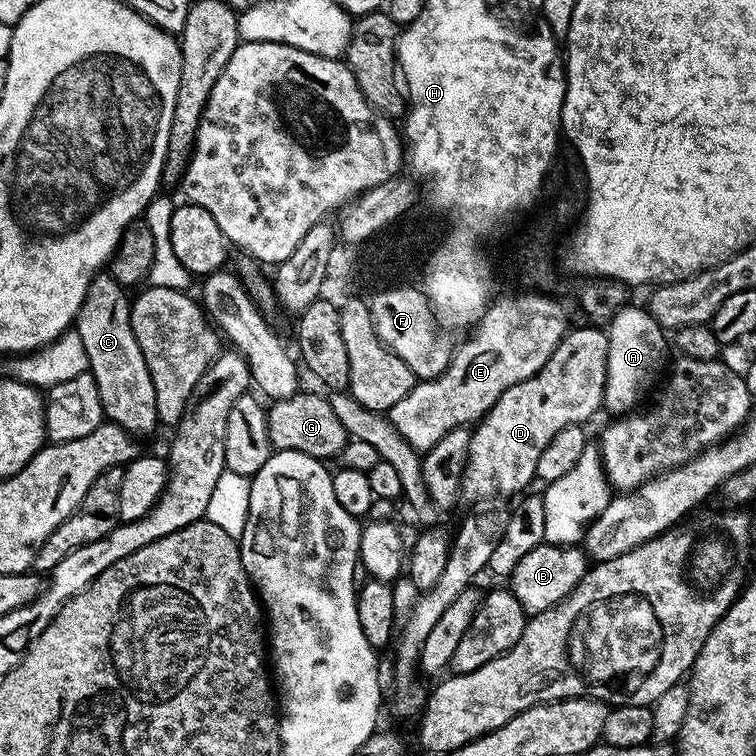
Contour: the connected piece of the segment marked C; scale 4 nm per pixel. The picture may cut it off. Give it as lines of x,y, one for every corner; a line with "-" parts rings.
102,270
86,290
86,298
76,315
74,330
78,338
82,338
82,346
86,346
88,371
96,379
98,398
105,417
133,436
143,438
147,432
158,428
160,415
156,409
154,382
150,378
142,346
138,346
138,338
134,338
131,313
129,293
113,276

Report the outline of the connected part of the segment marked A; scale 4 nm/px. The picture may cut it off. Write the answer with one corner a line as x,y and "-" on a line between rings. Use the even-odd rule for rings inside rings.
626,306
620,313
613,318
606,326
608,337
608,361
606,362
606,386
604,387
605,409
616,412
612,414
627,414
641,403
640,399
648,392
648,387
656,380
656,375
660,372
660,367
664,364
664,336
665,329
653,319
650,312
643,307
632,308

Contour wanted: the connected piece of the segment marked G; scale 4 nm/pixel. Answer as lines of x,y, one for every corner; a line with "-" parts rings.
301,390
290,398
275,401
271,407
267,409
268,429
275,451
294,450
328,462
331,456
332,459
339,457
349,442
348,431
338,422
338,414
334,414
334,406
330,406
327,395

